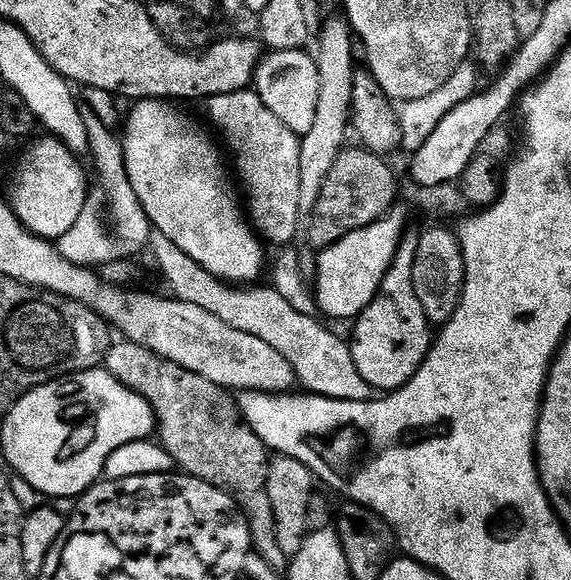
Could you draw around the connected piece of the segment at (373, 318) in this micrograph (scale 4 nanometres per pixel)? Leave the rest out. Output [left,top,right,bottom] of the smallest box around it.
[351,234,431,393]

